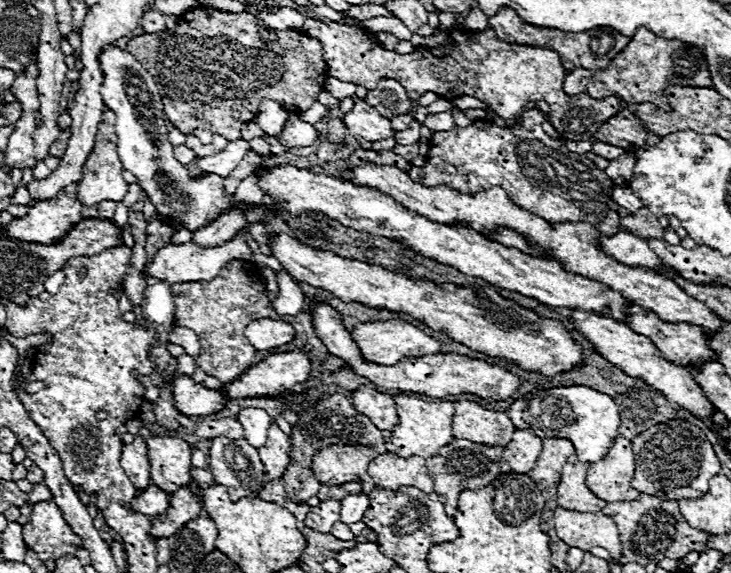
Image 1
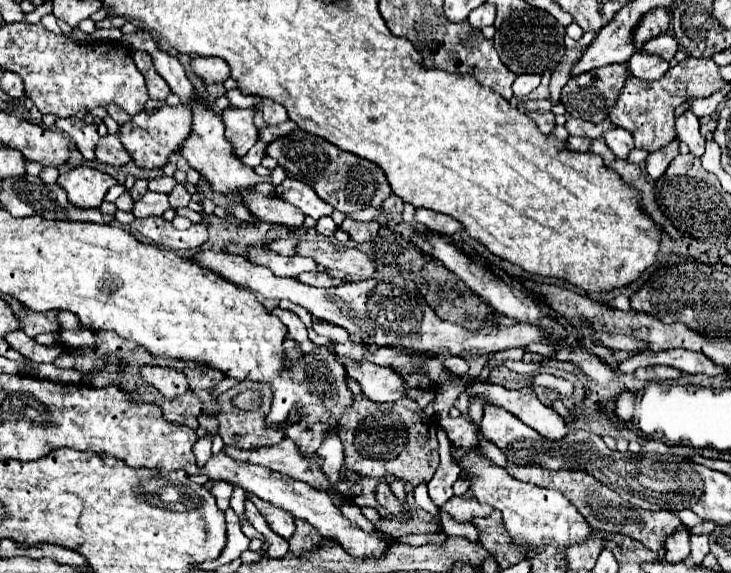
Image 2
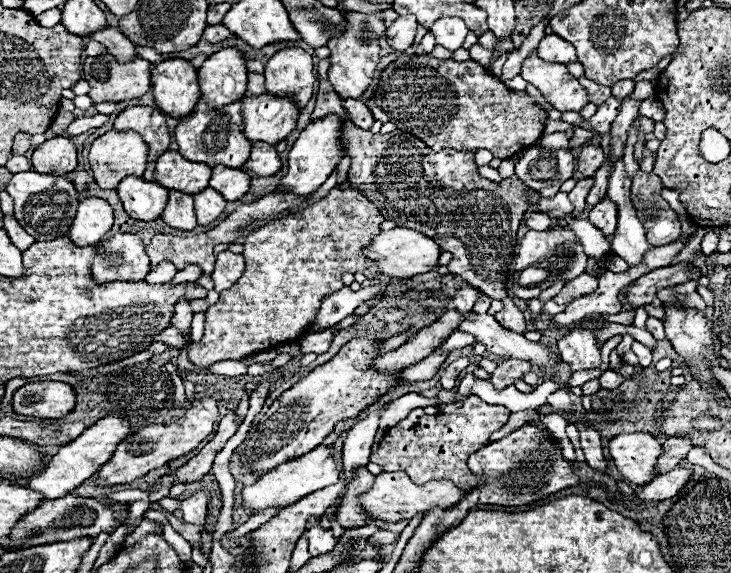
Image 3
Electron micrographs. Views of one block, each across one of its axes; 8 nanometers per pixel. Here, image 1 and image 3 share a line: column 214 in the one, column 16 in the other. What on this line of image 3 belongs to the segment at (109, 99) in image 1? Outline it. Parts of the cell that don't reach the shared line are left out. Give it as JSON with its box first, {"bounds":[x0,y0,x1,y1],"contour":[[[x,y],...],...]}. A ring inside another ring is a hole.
{"bounds":[6,170,78,242],"contour":[[[30,170],[30,172],[14,174],[10,184],[6,186],[6,192],[14,200],[16,220],[38,242],[42,242],[42,238],[66,236],[66,230],[70,228],[70,222],[74,220],[74,214],[78,208],[76,190],[74,190],[74,184],[70,180],[66,180],[64,176],[56,178],[56,176],[38,174],[34,170]]]}

